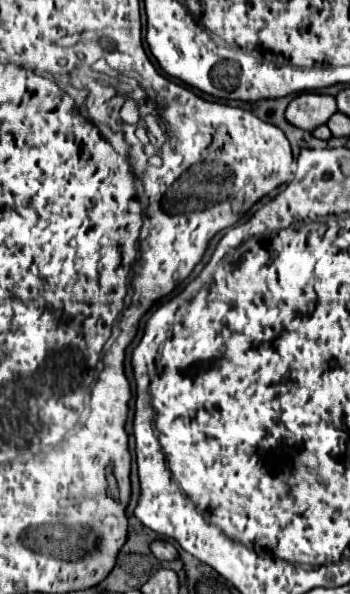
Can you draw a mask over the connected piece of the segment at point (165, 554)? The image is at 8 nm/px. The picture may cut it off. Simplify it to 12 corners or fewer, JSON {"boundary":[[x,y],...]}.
{"boundary":[[165,540],[151,542],[153,556],[159,560],[177,558],[177,550]]}

